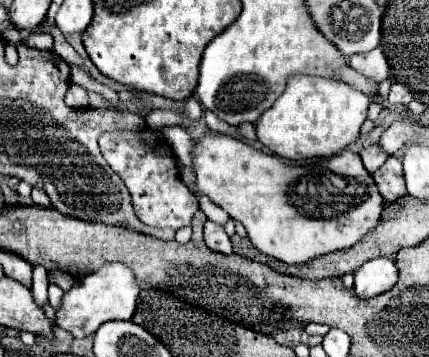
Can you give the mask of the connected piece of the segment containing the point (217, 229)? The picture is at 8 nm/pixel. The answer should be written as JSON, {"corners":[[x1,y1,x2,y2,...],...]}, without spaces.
{"corners":[[207,222,207,224,205,224,205,244,207,244,211,250,215,250,215,252,233,254,229,236,225,234,223,226,219,226,219,224,215,224,215,222]]}

